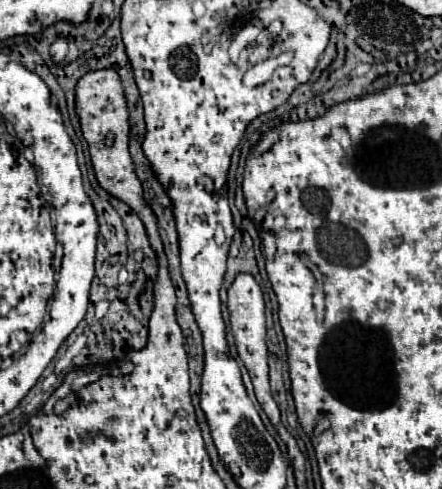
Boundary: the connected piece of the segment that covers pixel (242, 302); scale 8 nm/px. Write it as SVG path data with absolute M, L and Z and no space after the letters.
M238 274L234 284L228 288L228 310L230 310L232 334L236 338L236 350L238 350L238 356L244 362L244 366L246 366L246 370L248 370L252 382L254 382L256 398L258 398L262 410L268 414L271 424L274 424L274 428L276 428L283 442L286 442L288 454L292 456L294 472L304 472L304 456L298 450L299 447L294 437L282 424L278 404L274 402L274 398L270 394L270 384L268 384L268 348L266 348L265 301L258 282L250 274Z

